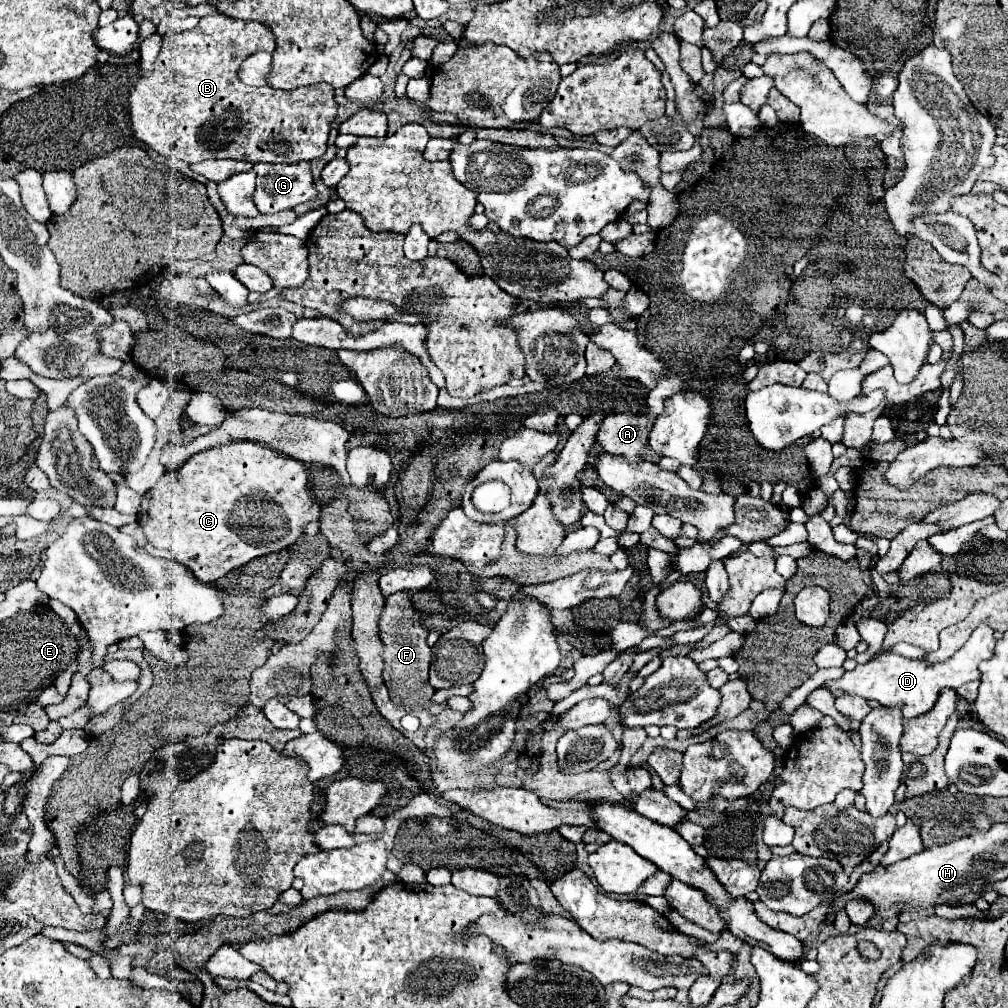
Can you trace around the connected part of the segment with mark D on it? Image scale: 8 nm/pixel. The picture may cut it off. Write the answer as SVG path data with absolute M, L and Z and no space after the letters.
M979 624L977 630L967 640L967 644L955 656L951 656L947 662L927 666L921 660L909 660L909 658L903 658L893 652L883 652L883 654L873 656L867 664L861 664L855 670L845 672L839 680L825 682L823 686L827 686L833 692L833 696L857 694L867 700L877 700L887 708L899 708L905 718L917 718L933 708L941 688L955 690L965 682L979 680L981 678L979 664L983 660L989 660L989 656L995 654L995 644L997 644L995 630L989 628L987 624Z

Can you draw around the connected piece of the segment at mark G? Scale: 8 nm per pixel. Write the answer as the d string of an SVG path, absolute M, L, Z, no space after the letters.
M305 160L295 162L295 164L253 164L253 170L257 174L257 188L255 188L253 200L255 200L255 206L259 208L259 212L263 212L263 214L291 210L297 204L303 204L317 196L311 166Z

